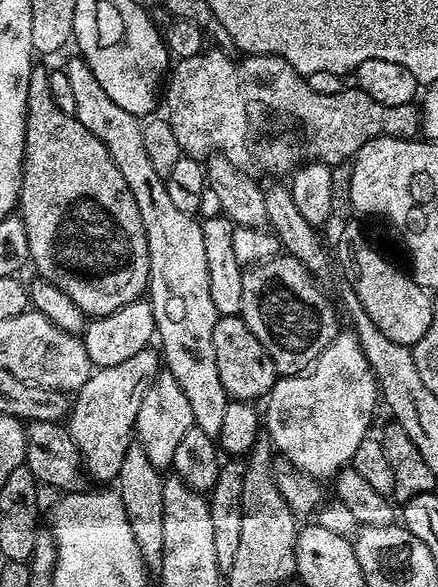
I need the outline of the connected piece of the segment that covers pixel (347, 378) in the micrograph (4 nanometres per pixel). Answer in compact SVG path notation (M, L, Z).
M339 332L334 339L328 344L328 348L324 348L324 352L319 356L318 361L310 367L309 370L300 374L287 374L279 377L275 381L274 387L270 389L268 397L265 399L266 414L264 410L264 430L270 435L271 443L279 455L285 456L288 460L292 460L292 464L298 470L303 470L305 474L310 474L312 477L319 480L330 480L337 475L338 471L349 467L354 460L354 453L360 444L360 440L364 440L368 436L366 430L370 426L370 417L374 414L374 405L379 405L380 391L378 383L374 380L374 374L370 371L368 360L364 356L364 352L358 343L358 337L352 332Z

